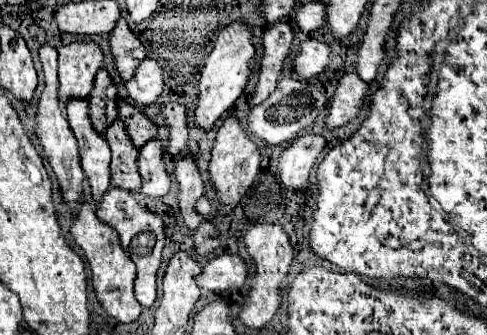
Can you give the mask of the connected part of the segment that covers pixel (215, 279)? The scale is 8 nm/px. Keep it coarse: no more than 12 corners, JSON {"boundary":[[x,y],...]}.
{"boundary":[[240,256],[212,258],[196,276],[214,294],[242,288],[248,278]]}

